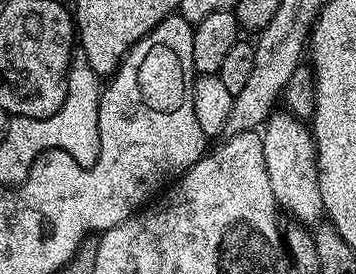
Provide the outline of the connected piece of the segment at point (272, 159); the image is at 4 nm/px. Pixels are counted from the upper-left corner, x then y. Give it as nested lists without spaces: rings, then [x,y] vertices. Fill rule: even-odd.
[[[285,109],[274,110],[265,120],[260,132],[263,141],[263,161],[267,161],[267,177],[271,180],[271,193],[275,193],[275,201],[282,212],[289,214],[290,220],[306,225],[317,225],[325,215],[323,197],[319,193],[319,173],[317,172],[317,146],[313,140],[310,124],[299,119]]]

